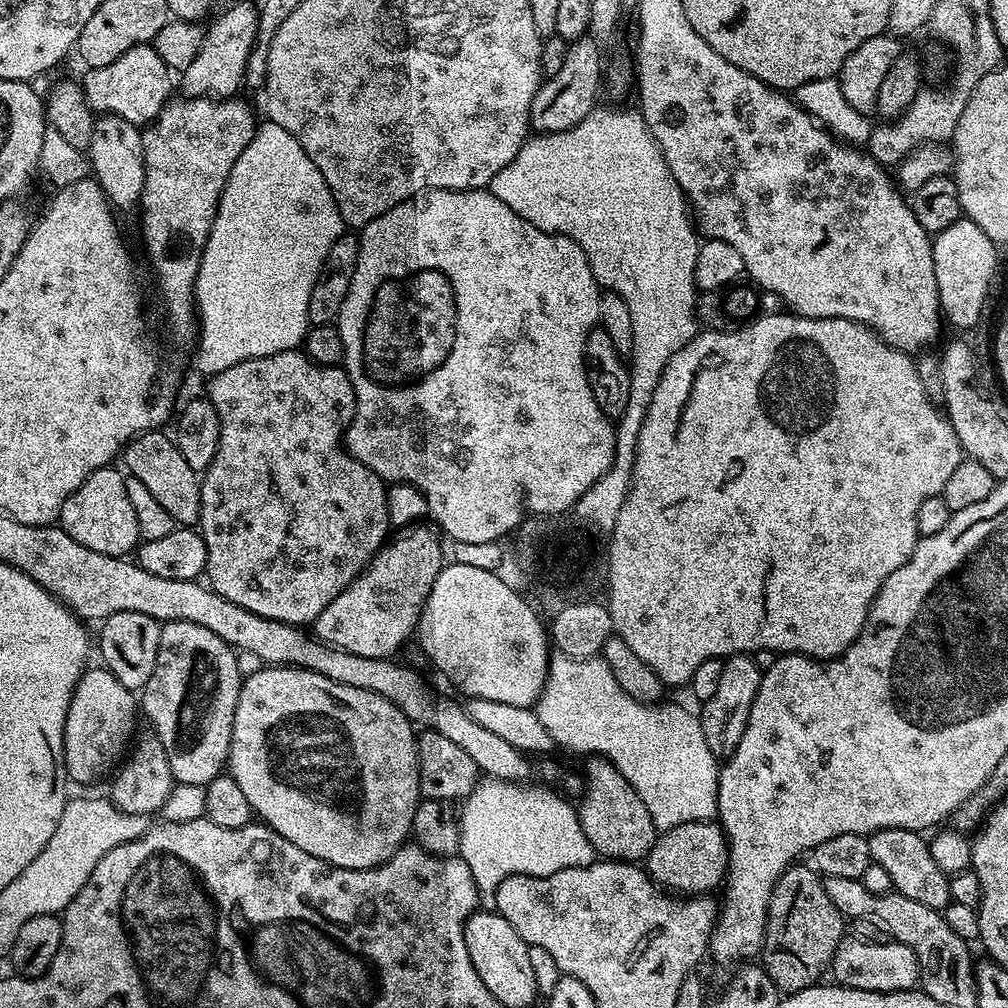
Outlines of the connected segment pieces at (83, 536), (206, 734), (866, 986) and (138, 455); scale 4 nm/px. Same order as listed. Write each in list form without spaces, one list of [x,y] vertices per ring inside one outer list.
[[[109,466],[94,470],[94,474],[66,498],[58,524],[70,538],[74,538],[74,542],[86,546],[86,550],[124,558],[141,543],[141,538],[138,518],[134,518],[134,505],[130,503],[130,494],[126,494],[125,473],[117,468]]]
[[[167,621],[160,629],[158,658],[154,662],[154,674],[144,684],[138,696],[142,716],[152,723],[151,731],[160,739],[170,762],[172,779],[176,784],[207,786],[215,776],[225,771],[230,750],[230,738],[234,730],[234,710],[238,706],[238,694],[242,683],[242,671],[236,661],[237,653],[232,645],[198,626],[194,622]]]
[[[845,938],[841,940],[838,950],[834,950],[830,976],[842,988],[867,992],[911,992],[920,983],[920,967],[910,946],[895,942],[871,944],[855,938]]]
[[[153,430],[133,436],[122,450],[123,460],[127,475],[138,478],[138,482],[142,482],[146,490],[154,494],[154,499],[166,509],[166,514],[170,514],[173,525],[199,525],[202,506],[201,477],[194,470],[190,470],[186,458],[178,454],[176,441],[169,433],[167,436],[164,430]]]

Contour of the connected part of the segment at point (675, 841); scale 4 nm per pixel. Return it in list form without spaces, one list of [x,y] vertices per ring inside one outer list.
[[[703,820],[702,822],[686,822],[682,826],[674,826],[674,830],[659,833],[647,854],[646,871],[661,889],[672,894],[690,897],[711,893],[713,891],[711,888],[719,889],[728,871],[728,838],[724,834],[724,829],[719,823]]]

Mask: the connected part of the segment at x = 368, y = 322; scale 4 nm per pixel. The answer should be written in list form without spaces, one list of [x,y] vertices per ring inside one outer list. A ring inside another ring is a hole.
[[[396,270],[394,276],[386,282],[378,282],[374,290],[370,307],[366,312],[366,319],[362,324],[362,374],[372,378],[370,386],[372,392],[398,392],[414,388],[422,382],[426,382],[426,376],[436,370],[446,354],[450,342],[452,342],[452,304],[450,304],[450,288],[446,280],[438,274],[422,274],[416,276],[416,272],[404,272]]]

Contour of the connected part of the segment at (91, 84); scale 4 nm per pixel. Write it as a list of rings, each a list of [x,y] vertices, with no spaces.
[[[152,44],[134,46],[126,50],[122,58],[114,58],[110,66],[90,68],[83,74],[85,76],[82,87],[93,113],[124,118],[126,122],[137,126],[151,124],[173,95],[173,73],[166,66],[166,62],[158,58]]]

